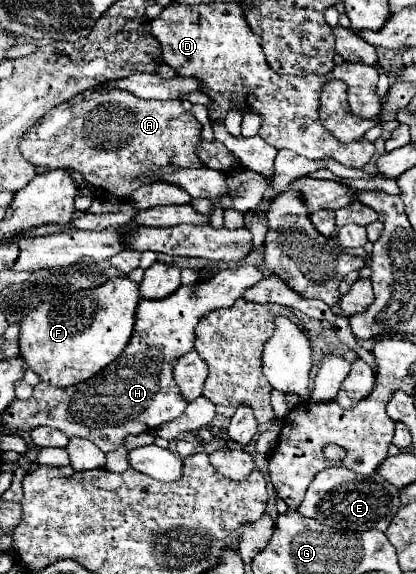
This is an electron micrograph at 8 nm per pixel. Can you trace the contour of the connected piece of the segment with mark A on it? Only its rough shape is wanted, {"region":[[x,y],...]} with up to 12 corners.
{"region":[[91,88],[21,142],[119,198],[155,166],[203,166],[181,100]]}

